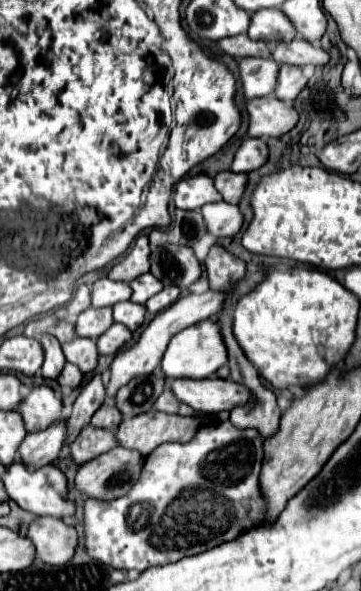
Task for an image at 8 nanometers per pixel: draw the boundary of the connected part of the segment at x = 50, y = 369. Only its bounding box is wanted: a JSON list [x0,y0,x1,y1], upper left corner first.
[40,336,66,380]

